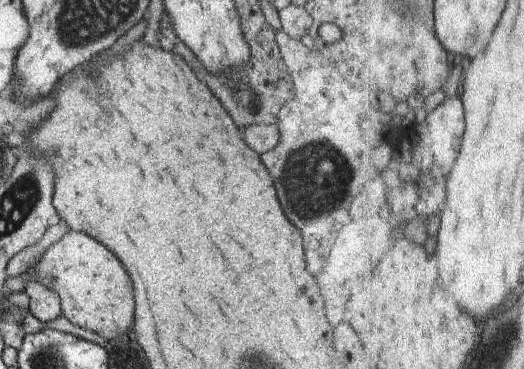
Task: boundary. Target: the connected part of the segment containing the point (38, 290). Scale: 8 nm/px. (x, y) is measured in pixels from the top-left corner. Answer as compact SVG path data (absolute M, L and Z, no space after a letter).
M28 279L23 291L29 296L28 310L40 322L52 322L63 314L59 294L38 279Z

